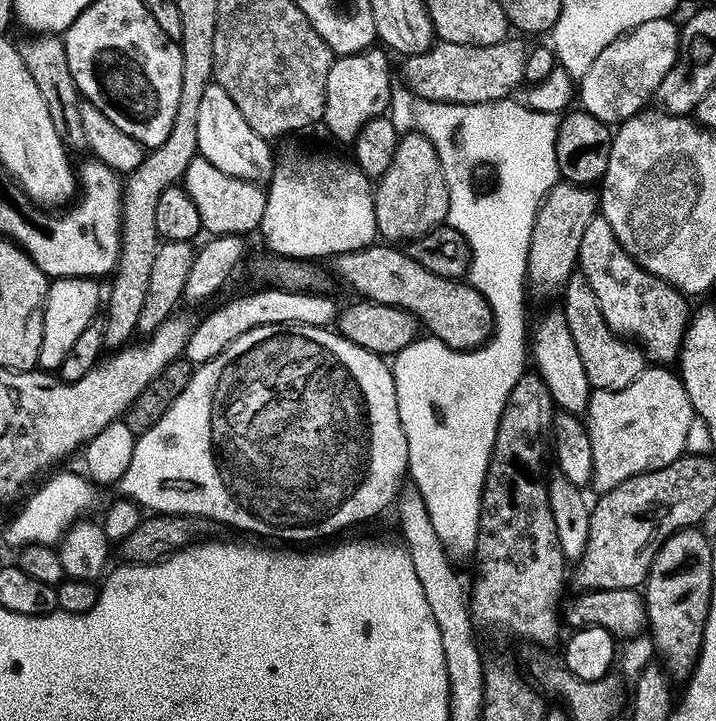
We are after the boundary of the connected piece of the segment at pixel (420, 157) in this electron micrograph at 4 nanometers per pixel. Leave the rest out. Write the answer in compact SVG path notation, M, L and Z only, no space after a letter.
M405 132L401 135L390 170L375 181L374 193L377 230L385 241L411 242L441 227L448 219L448 192L442 165L434 146L420 133Z

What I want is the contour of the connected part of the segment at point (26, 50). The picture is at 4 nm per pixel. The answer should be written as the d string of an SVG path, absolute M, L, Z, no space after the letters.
M32 34L29 40L19 41L22 62L26 62L26 70L30 70L30 78L38 85L46 106L50 109L50 118L54 118L54 130L58 130L60 139L69 149L85 147L82 132L82 97L76 89L74 78L70 74L70 66L66 62L66 50L63 39L56 34Z

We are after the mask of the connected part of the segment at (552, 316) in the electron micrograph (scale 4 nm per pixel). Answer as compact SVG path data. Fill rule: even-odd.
M563 311L548 312L530 332L530 360L535 371L544 380L548 393L552 395L555 405L572 415L585 413L592 393L586 370L582 366L582 358L578 358L578 346L574 346L574 338L570 334L570 326L566 326Z

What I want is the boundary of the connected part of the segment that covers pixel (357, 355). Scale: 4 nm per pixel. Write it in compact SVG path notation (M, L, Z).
M267 324L246 330L246 334L230 342L222 354L210 358L193 371L189 384L178 394L177 400L152 429L146 430L135 441L131 462L118 486L122 488L123 495L154 514L205 516L217 524L226 524L252 534L280 538L282 542L296 542L292 540L332 536L351 524L360 524L378 515L388 503L389 507L397 499L402 488L400 479L407 472L407 440L399 421L395 382L389 361L383 355L348 341L328 326L315 328L309 324Z

